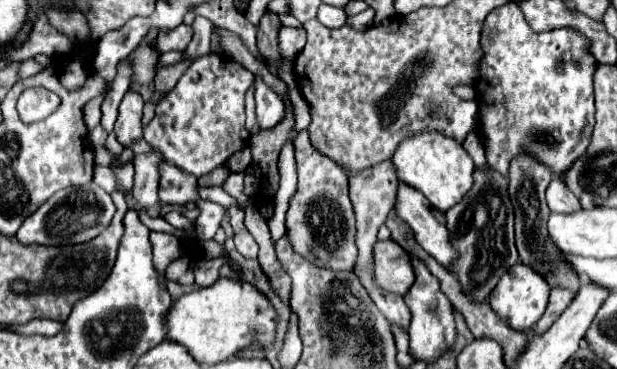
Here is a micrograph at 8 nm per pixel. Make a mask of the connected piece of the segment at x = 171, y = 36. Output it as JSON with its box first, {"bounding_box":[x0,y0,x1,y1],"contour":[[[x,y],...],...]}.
{"bounding_box":[157,24,191,52],"contour":[[[181,24],[175,30],[163,30],[157,36],[157,50],[159,52],[169,52],[169,50],[185,50],[187,44],[191,42],[191,28]]]}

